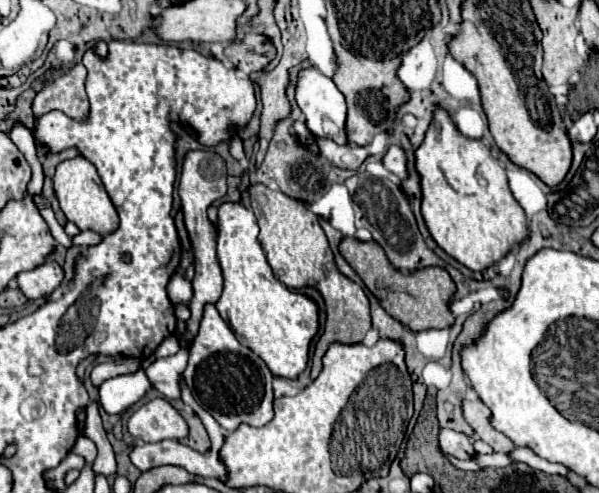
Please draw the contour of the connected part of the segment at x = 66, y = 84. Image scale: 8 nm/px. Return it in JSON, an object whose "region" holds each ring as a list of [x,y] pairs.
{"region":[[[78,63],[64,75],[44,81],[42,91],[38,91],[32,101],[34,121],[38,121],[42,115],[46,115],[52,109],[60,109],[68,113],[72,119],[84,121],[88,113],[84,79],[86,79],[86,67]]]}

